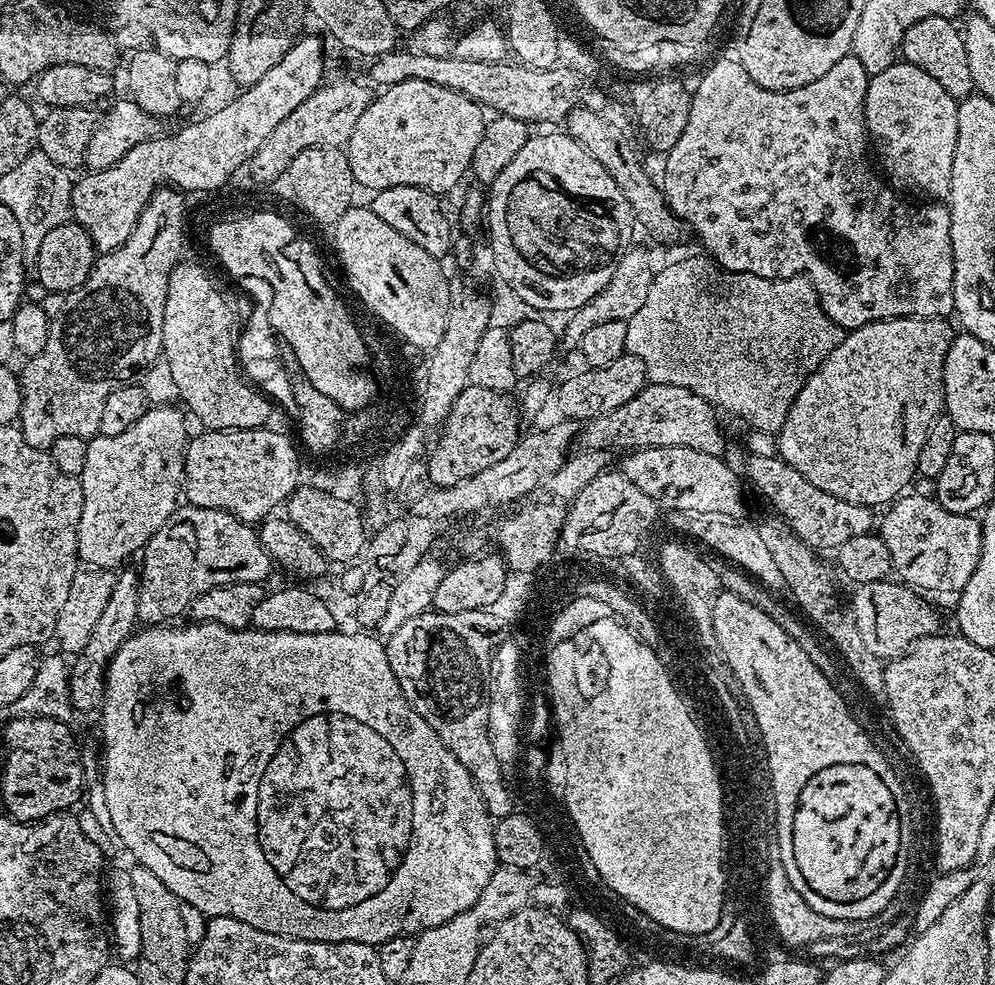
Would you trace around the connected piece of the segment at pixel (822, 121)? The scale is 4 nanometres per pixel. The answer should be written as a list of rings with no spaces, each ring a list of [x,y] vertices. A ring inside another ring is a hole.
[[[849,54],[834,62],[834,66],[830,66],[830,70],[822,74],[822,78],[794,90],[779,92],[758,86],[758,82],[754,82],[754,78],[750,78],[750,74],[742,70],[739,60],[716,60],[705,70],[704,77],[697,82],[696,88],[694,84],[691,89],[692,105],[686,130],[682,130],[682,138],[674,142],[674,146],[662,160],[662,191],[668,207],[687,227],[689,224],[696,231],[697,238],[704,243],[703,251],[719,267],[726,272],[745,272],[771,280],[807,276],[818,294],[822,310],[840,330],[861,328],[875,320],[893,320],[903,316],[915,316],[925,320],[948,318],[954,312],[954,262],[947,203],[924,202],[928,204],[915,208],[914,205],[899,200],[895,192],[897,189],[887,188],[876,177],[875,170],[868,165],[870,137],[864,127],[864,103],[869,79],[866,70],[862,70],[862,62]]]

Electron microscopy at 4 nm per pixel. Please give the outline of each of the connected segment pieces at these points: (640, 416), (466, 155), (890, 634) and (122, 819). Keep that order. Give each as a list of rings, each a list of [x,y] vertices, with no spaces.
[[[649,383],[644,388],[626,402],[625,405],[618,407],[616,410],[600,415],[596,419],[587,421],[580,430],[580,442],[585,449],[589,450],[635,450],[638,448],[686,448],[699,450],[704,454],[713,454],[714,457],[725,457],[729,463],[740,466],[745,453],[741,447],[734,448],[730,454],[726,452],[726,438],[720,430],[717,412],[715,407],[700,395],[694,394],[693,391],[686,390],[680,386],[666,386],[665,384]]]
[[[408,80],[389,84],[372,99],[346,145],[352,176],[361,189],[379,190],[390,186],[418,186],[427,192],[445,194],[465,175],[469,175],[471,156],[482,138],[486,123],[479,104],[460,92],[433,82]]]
[[[895,579],[855,585],[850,611],[862,643],[870,654],[885,662],[903,656],[916,641],[941,631],[940,616],[917,589]]]
[[[188,622],[185,628],[172,627],[176,626],[145,627],[144,636],[134,634],[121,646],[118,654],[108,664],[108,674],[104,681],[104,699],[98,712],[100,732],[104,735],[104,752],[102,748],[104,808],[108,811],[108,820],[112,823],[117,838],[128,847],[128,852],[133,856],[136,864],[146,866],[150,874],[154,874],[161,882],[166,882],[166,886],[180,901],[202,910],[205,917],[233,916],[255,928],[275,932],[277,936],[294,936],[298,940],[325,940],[328,944],[349,940],[378,946],[383,940],[389,940],[395,936],[417,934],[423,932],[425,928],[442,926],[455,915],[470,910],[478,902],[479,895],[490,882],[491,875],[498,869],[494,834],[492,833],[493,817],[488,815],[488,807],[484,804],[483,795],[476,789],[476,784],[472,781],[472,775],[468,773],[466,766],[462,766],[462,762],[458,762],[458,758],[450,754],[450,750],[440,741],[438,734],[430,730],[426,718],[418,715],[406,702],[398,686],[398,678],[394,678],[394,670],[390,670],[387,647],[375,635],[365,634],[360,630],[356,630],[353,636],[343,630],[326,634],[257,632],[224,628],[215,622]]]

